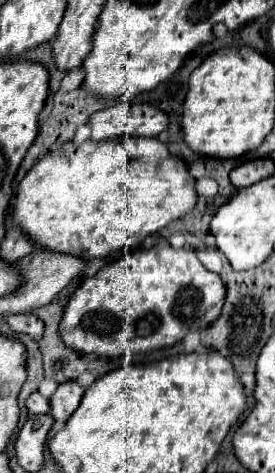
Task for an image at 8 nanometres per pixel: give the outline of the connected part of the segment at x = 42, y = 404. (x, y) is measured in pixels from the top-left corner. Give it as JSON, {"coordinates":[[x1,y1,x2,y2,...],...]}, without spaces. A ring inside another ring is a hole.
{"coordinates":[[33,393,29,399,27,399,27,409,31,415,47,415,51,409,49,409,49,399,45,399,41,393]]}

